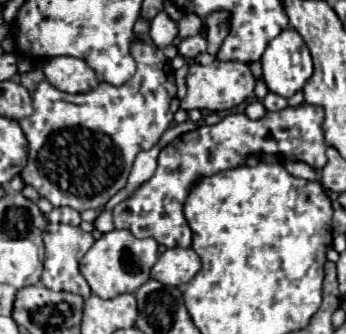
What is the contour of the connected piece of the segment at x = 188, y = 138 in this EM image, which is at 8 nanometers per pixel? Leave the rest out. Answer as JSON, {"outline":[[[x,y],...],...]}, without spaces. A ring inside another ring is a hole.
{"outline":[[[303,103],[299,107],[285,107],[281,111],[267,111],[263,119],[251,121],[245,113],[229,113],[215,125],[201,125],[199,129],[187,131],[171,141],[159,153],[159,165],[155,175],[143,183],[127,201],[115,207],[115,229],[129,229],[135,237],[153,237],[157,243],[165,247],[189,247],[191,245],[191,229],[183,215],[183,203],[193,189],[193,185],[207,175],[215,175],[227,169],[235,169],[245,163],[249,155],[277,155],[281,161],[303,161],[313,169],[321,169],[327,163],[323,141],[323,109]]]}

